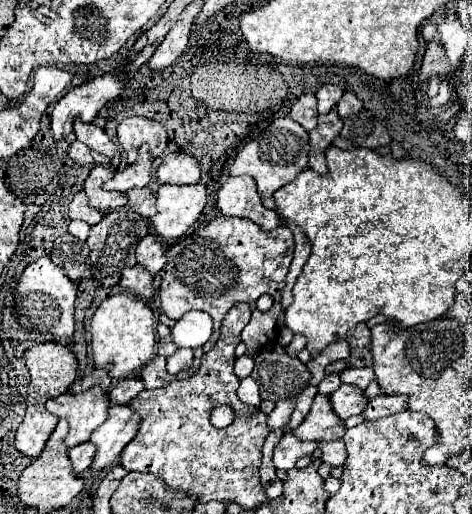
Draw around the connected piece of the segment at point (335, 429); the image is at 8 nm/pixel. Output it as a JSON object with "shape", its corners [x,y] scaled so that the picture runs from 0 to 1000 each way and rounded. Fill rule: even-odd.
{"shape":[[[672,768],[663,776],[659,800],[646,819],[617,839],[638,858],[710,858],[731,842],[727,819],[701,800],[689,768]]]}

